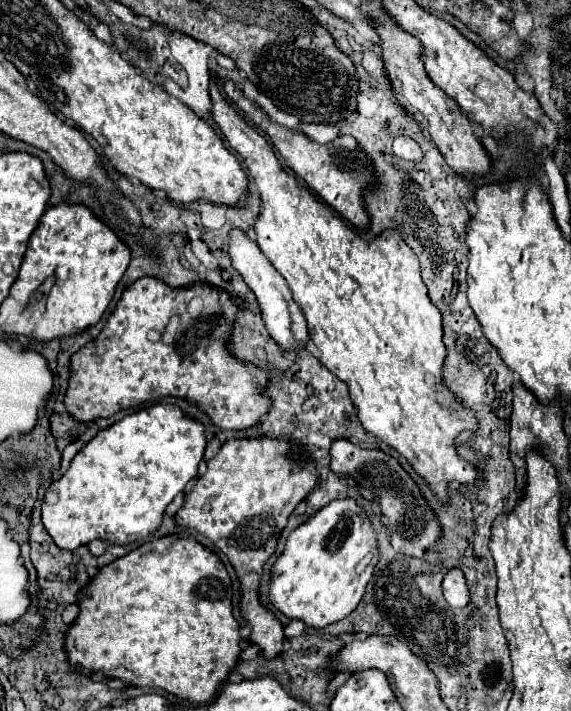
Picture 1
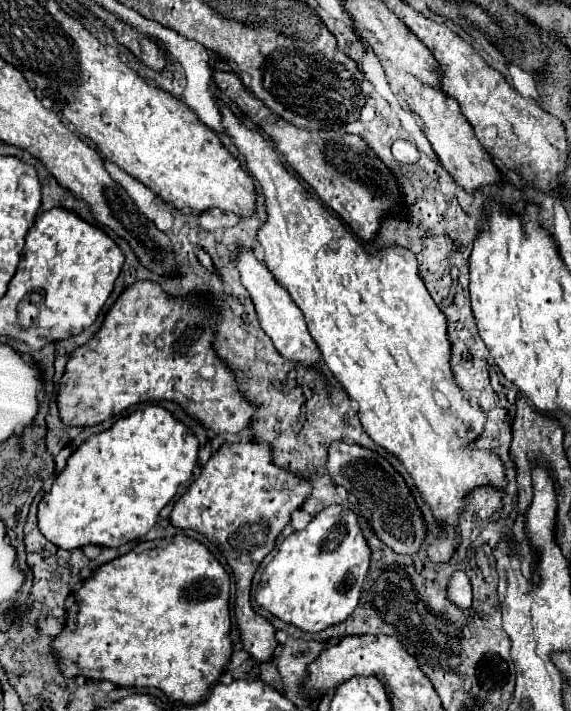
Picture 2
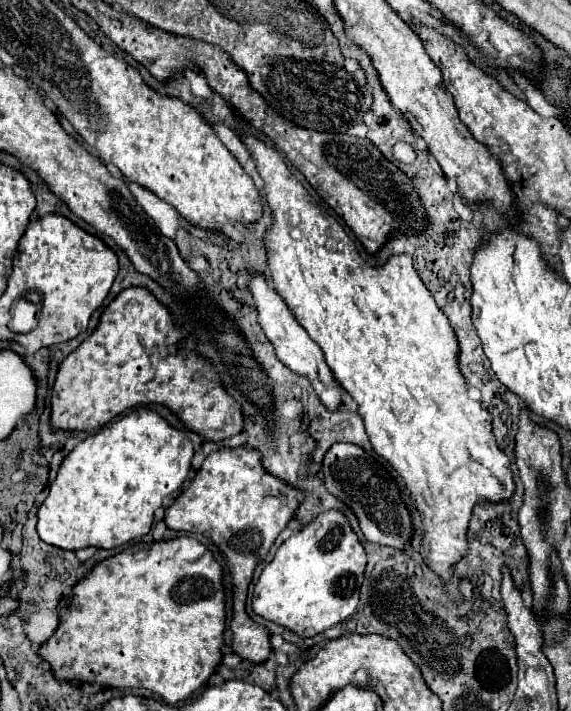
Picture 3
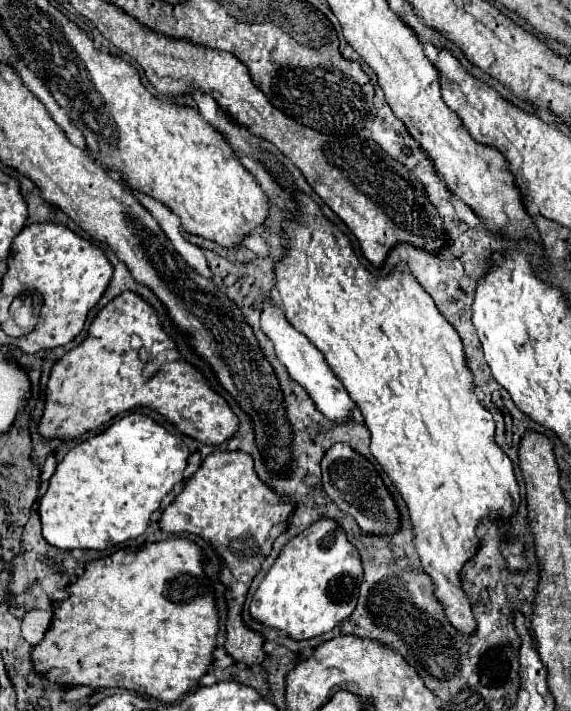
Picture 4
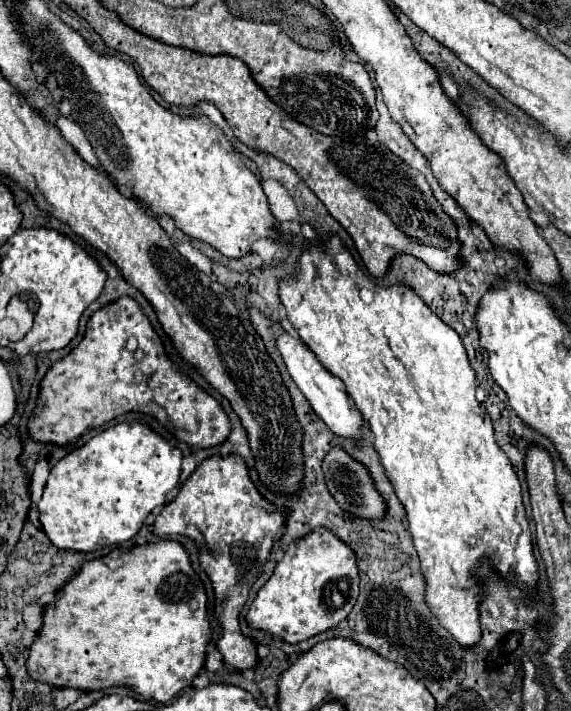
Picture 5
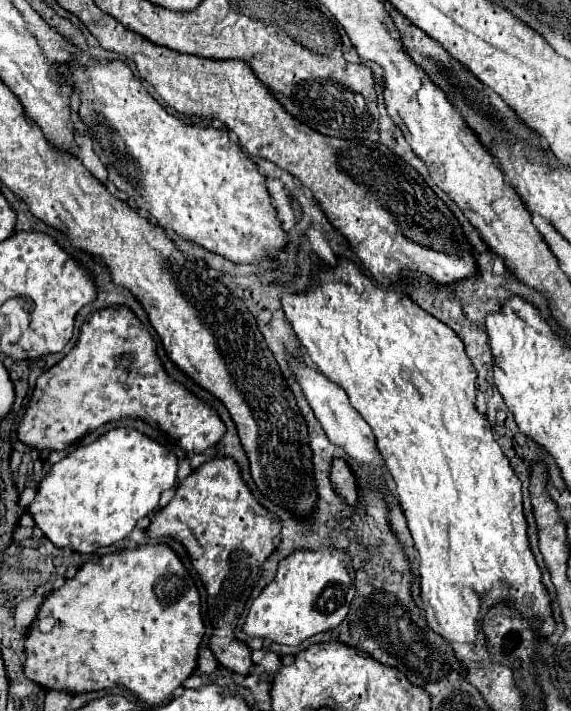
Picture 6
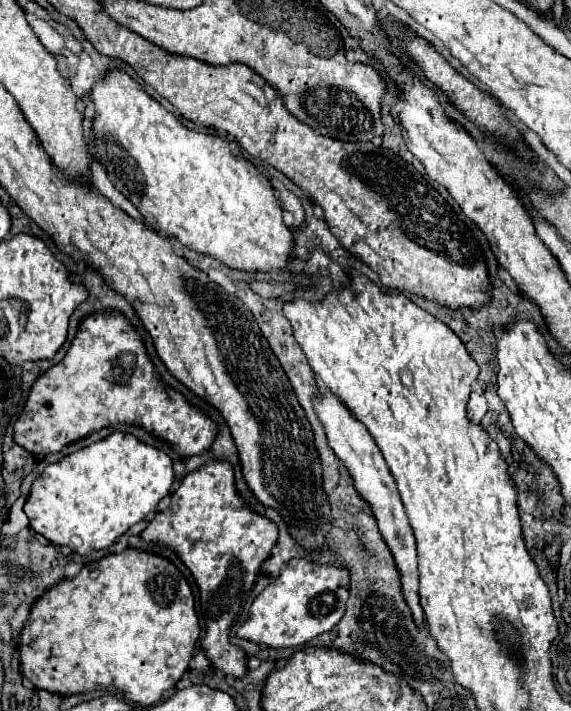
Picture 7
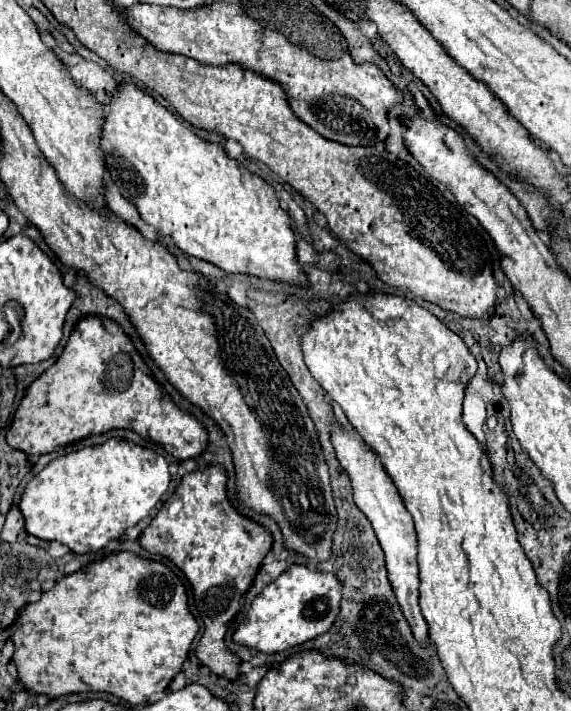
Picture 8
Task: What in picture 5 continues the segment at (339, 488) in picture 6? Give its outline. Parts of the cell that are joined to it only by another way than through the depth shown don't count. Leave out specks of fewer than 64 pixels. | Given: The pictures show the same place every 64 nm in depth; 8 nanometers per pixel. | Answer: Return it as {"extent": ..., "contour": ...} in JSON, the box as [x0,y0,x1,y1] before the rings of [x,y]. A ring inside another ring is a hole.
{"extent":[322,446,388,520],"contour":[[[334,446],[324,462],[322,462],[322,470],[326,476],[326,486],[330,490],[330,494],[334,496],[334,500],[338,502],[338,506],[344,512],[350,512],[358,518],[368,518],[368,520],[384,520],[386,512],[388,512],[388,504],[382,498],[382,494],[376,490],[374,478],[370,476],[368,468],[364,464],[360,464],[358,460],[354,460],[342,446]]]}

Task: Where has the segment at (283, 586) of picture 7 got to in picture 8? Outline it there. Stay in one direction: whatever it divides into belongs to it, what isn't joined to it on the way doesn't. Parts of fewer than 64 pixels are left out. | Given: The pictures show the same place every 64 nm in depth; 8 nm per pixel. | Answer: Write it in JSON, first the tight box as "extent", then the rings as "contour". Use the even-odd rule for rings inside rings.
{"extent":[232,564,342,654],"contour":[[[292,564],[254,598],[246,620],[236,628],[232,638],[238,644],[266,654],[282,652],[328,632],[340,614],[340,600],[342,584],[336,574],[308,570],[304,564]]]}

